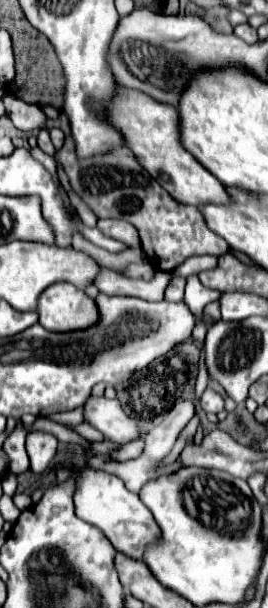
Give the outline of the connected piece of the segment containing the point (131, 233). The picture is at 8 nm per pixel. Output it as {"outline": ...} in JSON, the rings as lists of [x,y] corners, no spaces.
{"outline":[[[109,218],[109,220],[99,220],[97,226],[99,226],[99,230],[101,230],[103,234],[107,234],[107,236],[119,240],[119,242],[123,242],[127,248],[139,248],[139,246],[141,246],[141,242],[139,242],[139,232],[137,232],[131,224],[123,222],[123,220],[113,220],[113,218]]]}

